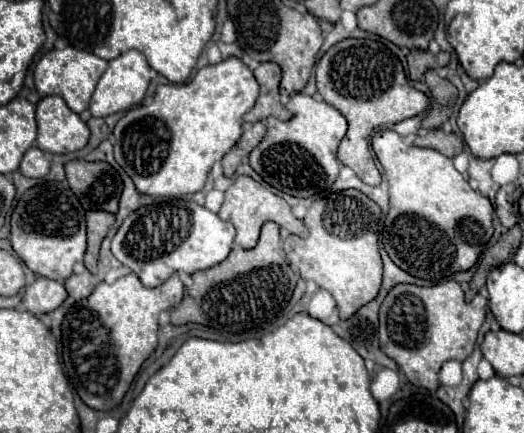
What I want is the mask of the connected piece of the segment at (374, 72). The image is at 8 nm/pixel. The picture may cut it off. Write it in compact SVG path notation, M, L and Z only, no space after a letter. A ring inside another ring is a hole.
M342 40L334 44L316 66L316 86L322 100L348 120L348 132L338 148L338 160L350 166L368 186L378 186L382 176L370 150L374 128L422 114L428 98L408 84L402 62L380 40Z

